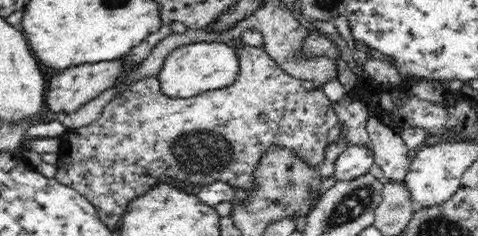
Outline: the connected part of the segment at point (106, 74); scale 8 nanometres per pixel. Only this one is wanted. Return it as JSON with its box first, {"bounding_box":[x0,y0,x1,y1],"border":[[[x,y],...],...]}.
{"bounding_box":[45,58,122,115],"border":[[[122,58],[78,65],[61,70],[48,81],[45,105],[52,112],[52,115],[56,115],[58,112],[72,113],[80,109],[82,105],[88,103],[91,99],[98,97],[103,91],[112,88],[112,85],[114,85],[119,77],[120,69],[122,69]]]}

